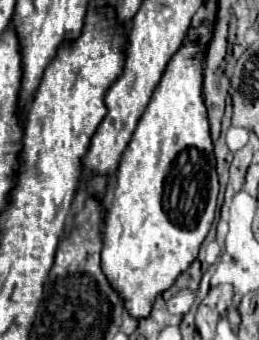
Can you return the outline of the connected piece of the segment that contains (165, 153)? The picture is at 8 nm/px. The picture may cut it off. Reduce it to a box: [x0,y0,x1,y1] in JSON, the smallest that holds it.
[101,40,219,318]

